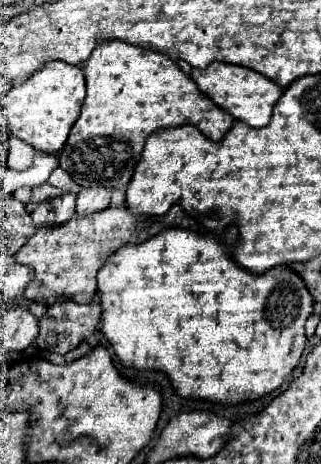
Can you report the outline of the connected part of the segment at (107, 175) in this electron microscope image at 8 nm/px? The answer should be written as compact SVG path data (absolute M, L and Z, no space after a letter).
M107 41L99 43L93 49L91 57L84 63L83 73L87 81L87 97L75 125L71 127L67 147L59 153L59 167L65 169L71 179L81 187L107 187L107 189L125 189L133 177L135 165L139 163L145 139L157 131L179 125L195 125L203 135L213 141L221 141L233 125L233 117L223 113L211 99L201 95L193 79L185 75L179 65L165 53L147 51L125 41Z

